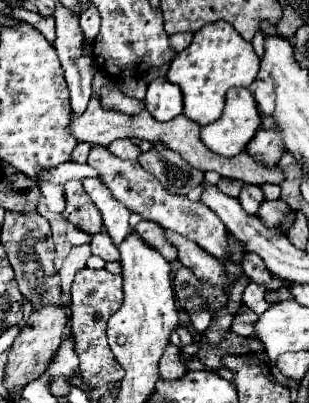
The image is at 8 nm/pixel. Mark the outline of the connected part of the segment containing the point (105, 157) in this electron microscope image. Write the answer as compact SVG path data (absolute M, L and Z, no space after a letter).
M99 144L93 146L89 152L89 158L87 158L87 164L99 172L99 180L107 186L107 190L113 194L113 198L117 202L127 206L131 212L139 214L143 220L153 220L153 222L161 224L163 228L173 230L173 232L197 242L201 248L211 252L215 258L223 260L223 264L227 264L227 270L233 276L239 274L239 268L227 258L227 252L225 252L227 228L223 226L223 222L217 218L217 214L211 208L207 208L201 202L191 202L187 196L177 196L177 194L167 192L163 188L163 184L155 176L145 172L137 160L119 160L117 156L113 156L107 150L107 146L99 146Z

